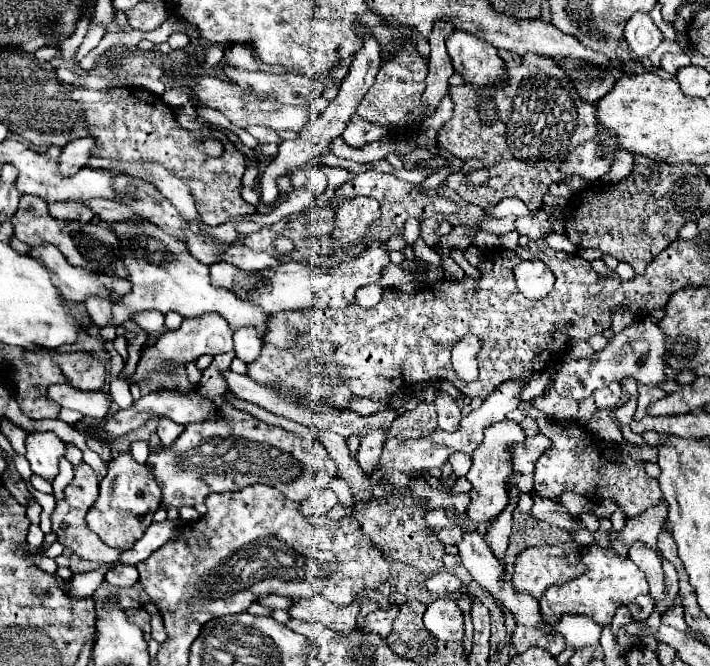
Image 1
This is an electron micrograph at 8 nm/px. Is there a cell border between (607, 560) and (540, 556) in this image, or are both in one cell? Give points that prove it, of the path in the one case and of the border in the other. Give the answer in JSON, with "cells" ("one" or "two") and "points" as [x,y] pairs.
{"cells":"two","points":[[538,600],[546,593],[549,587],[567,584],[569,581],[578,579],[582,574],[586,573],[586,566],[582,564],[581,559],[582,548]]}

